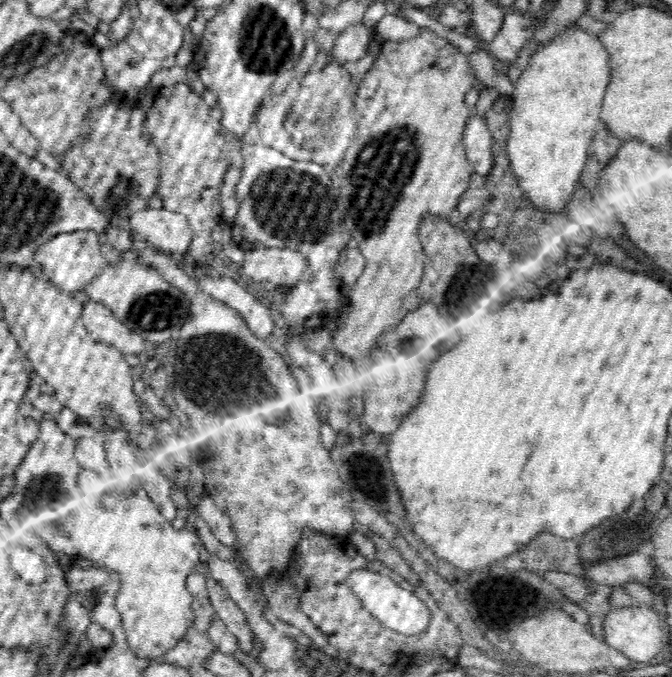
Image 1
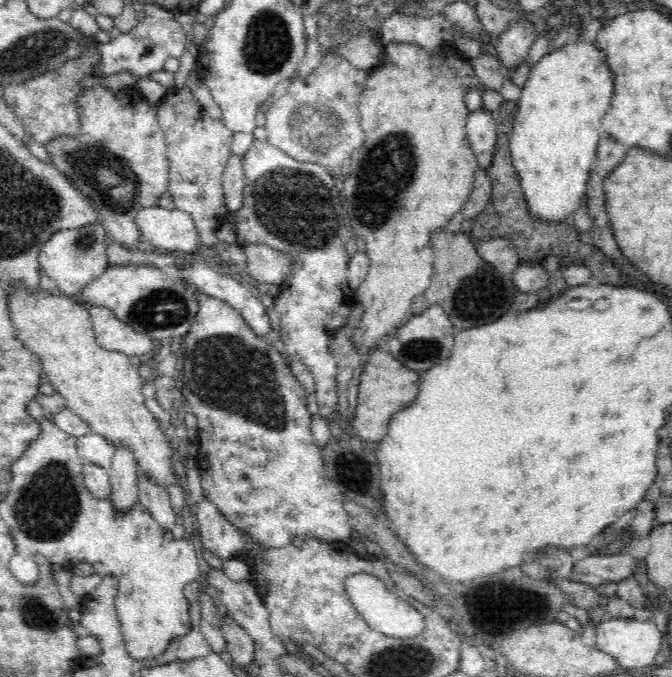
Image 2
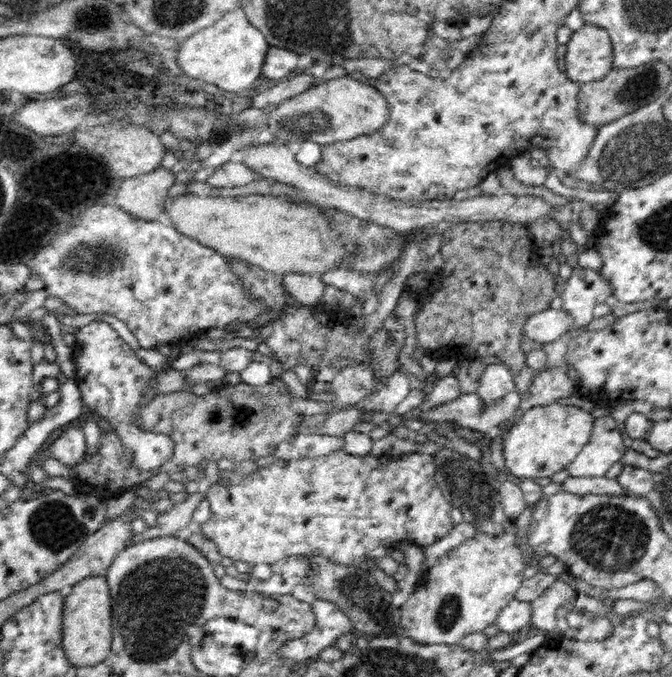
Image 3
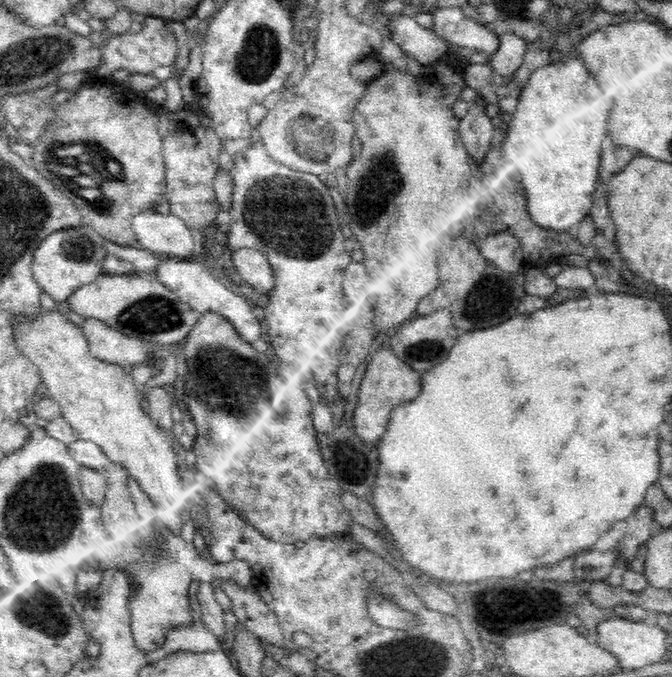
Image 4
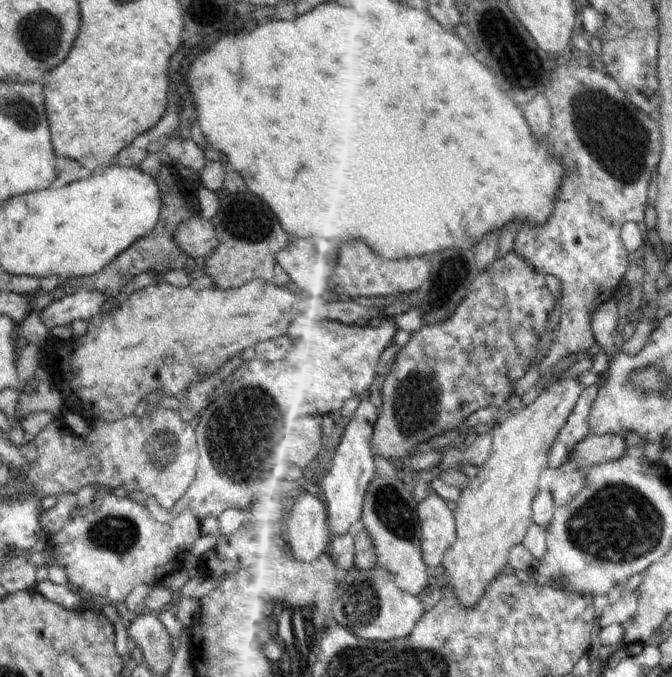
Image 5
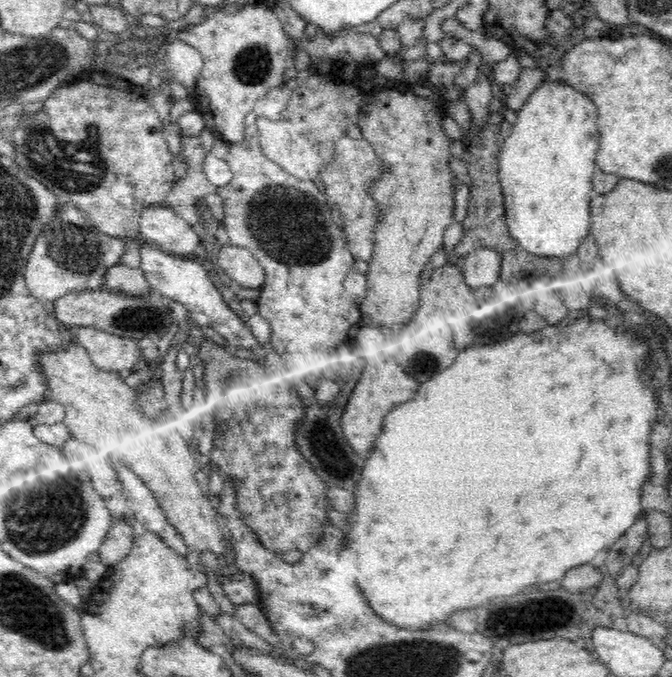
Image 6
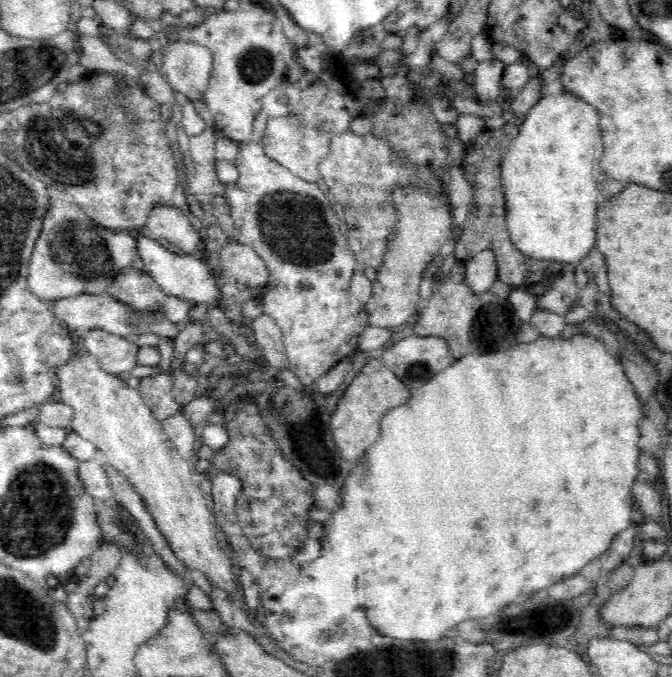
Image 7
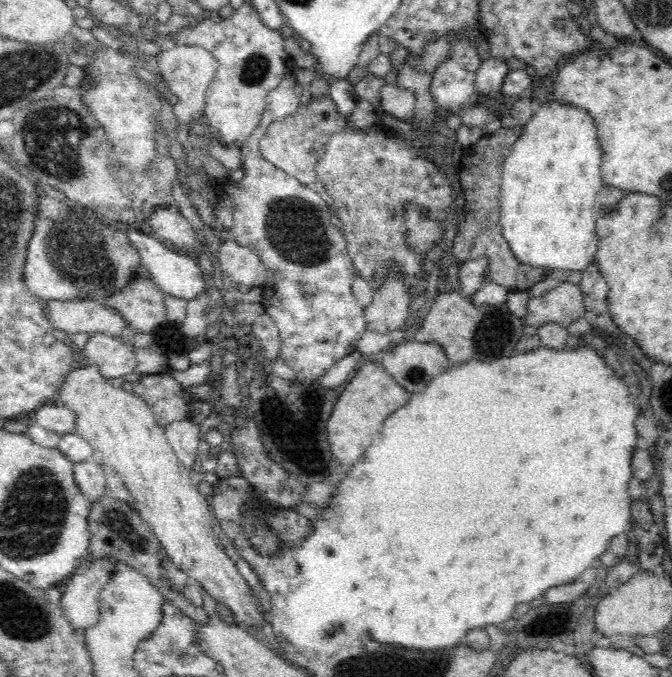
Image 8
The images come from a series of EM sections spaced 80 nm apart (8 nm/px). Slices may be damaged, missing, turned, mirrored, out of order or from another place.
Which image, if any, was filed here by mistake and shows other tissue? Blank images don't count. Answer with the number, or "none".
3

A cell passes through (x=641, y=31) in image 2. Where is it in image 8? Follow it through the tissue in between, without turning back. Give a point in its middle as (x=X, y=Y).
(x=664, y=131)

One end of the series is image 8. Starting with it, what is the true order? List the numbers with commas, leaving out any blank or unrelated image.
8, 7, 6, 5, 4, 2, 1

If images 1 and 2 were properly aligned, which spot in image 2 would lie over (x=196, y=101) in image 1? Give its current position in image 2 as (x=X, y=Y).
(x=201, y=98)

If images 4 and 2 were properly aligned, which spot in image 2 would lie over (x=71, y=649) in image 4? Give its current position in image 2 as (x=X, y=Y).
(x=66, y=653)

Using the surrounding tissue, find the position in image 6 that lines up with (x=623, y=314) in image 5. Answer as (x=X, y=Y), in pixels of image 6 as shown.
(x=236, y=603)

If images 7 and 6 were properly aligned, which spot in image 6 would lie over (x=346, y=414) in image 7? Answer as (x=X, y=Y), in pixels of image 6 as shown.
(x=352, y=412)

